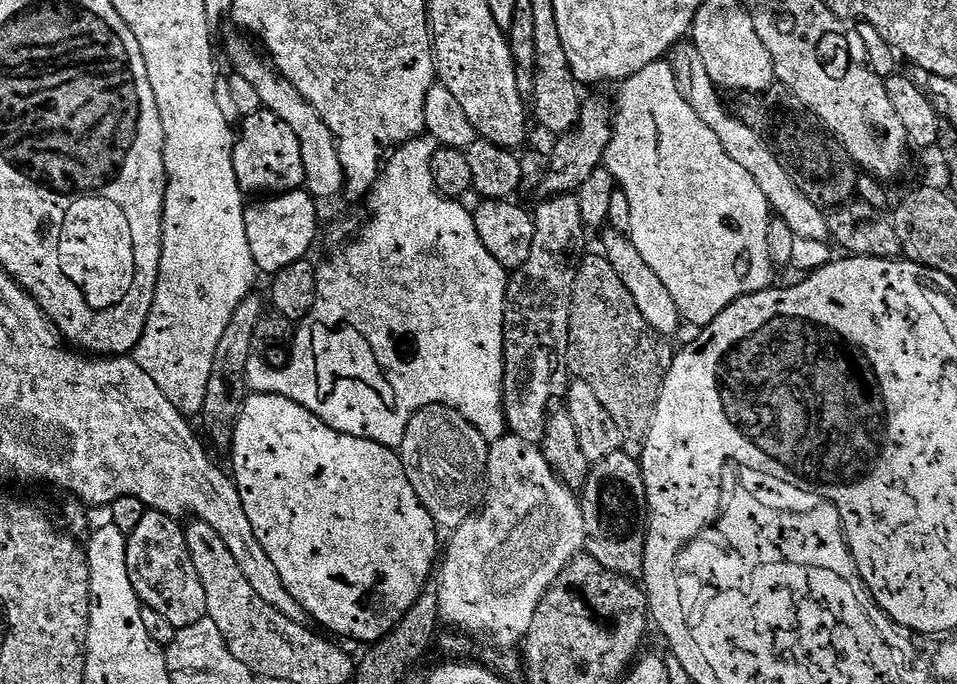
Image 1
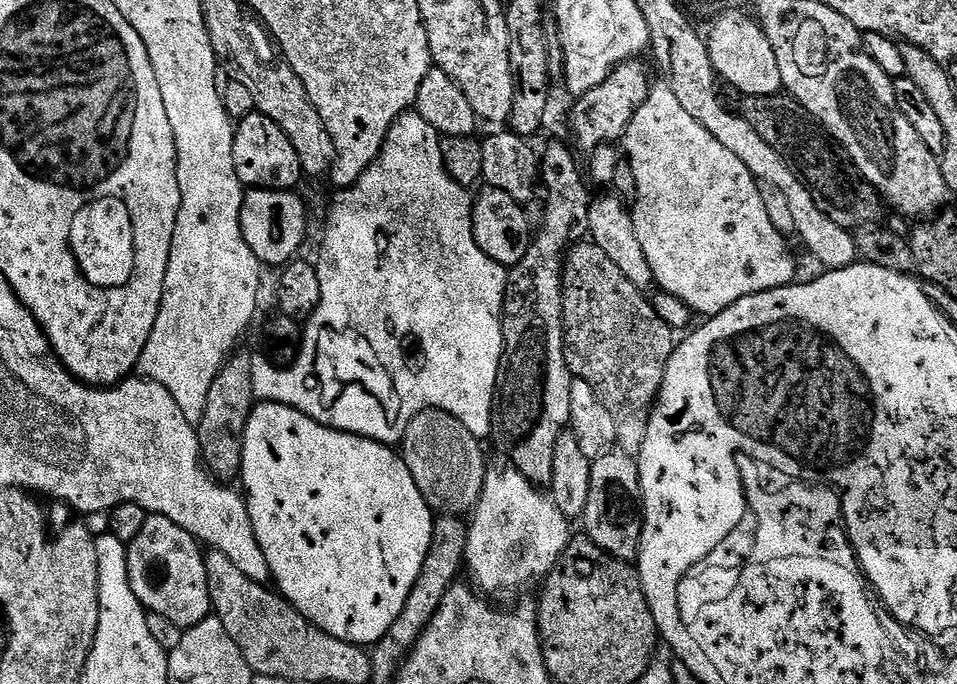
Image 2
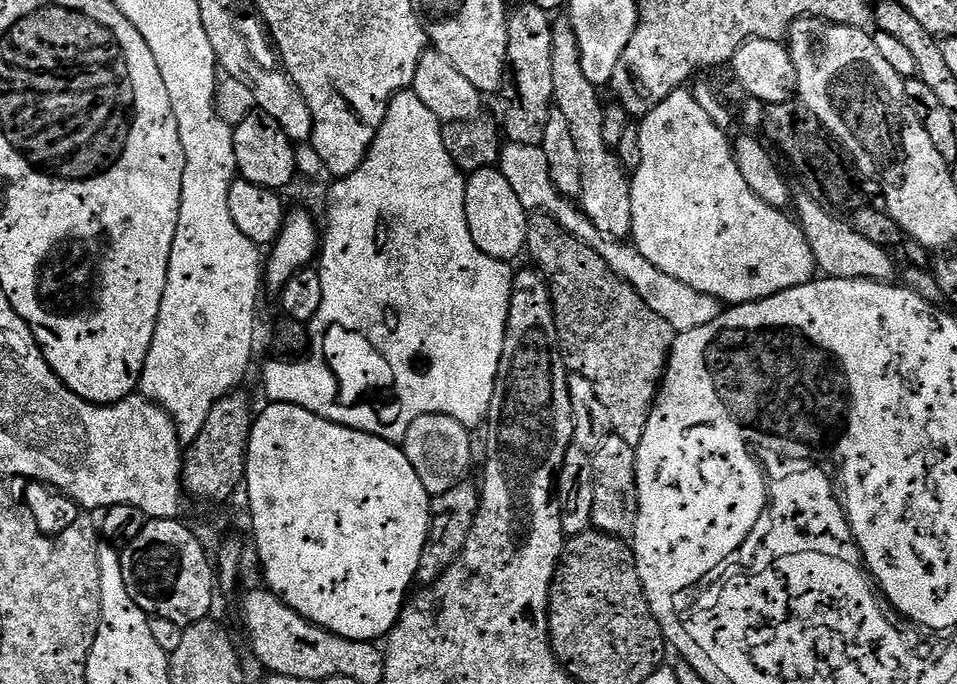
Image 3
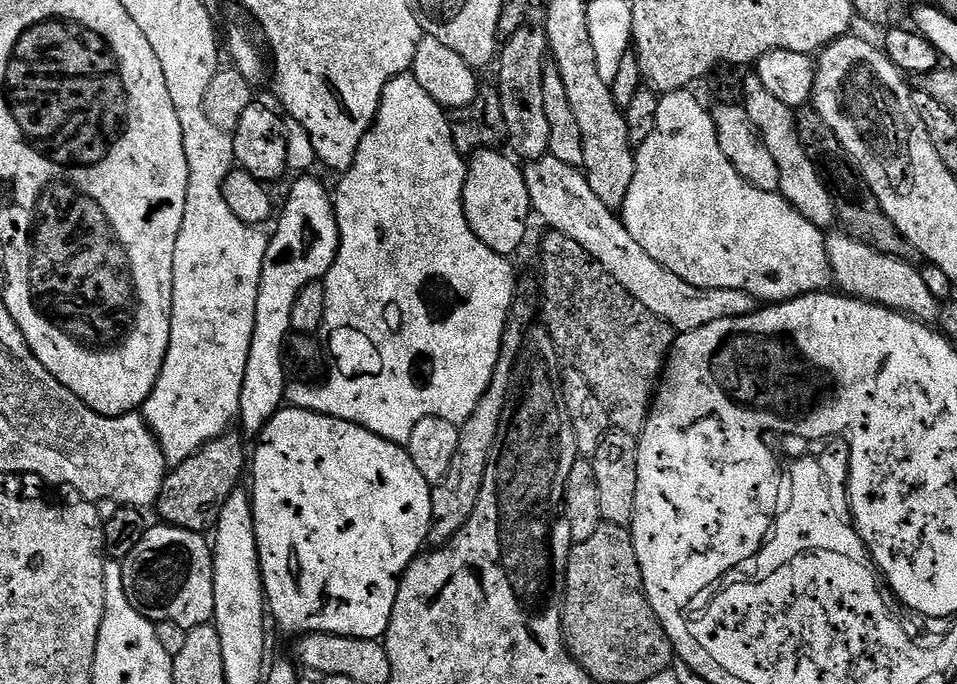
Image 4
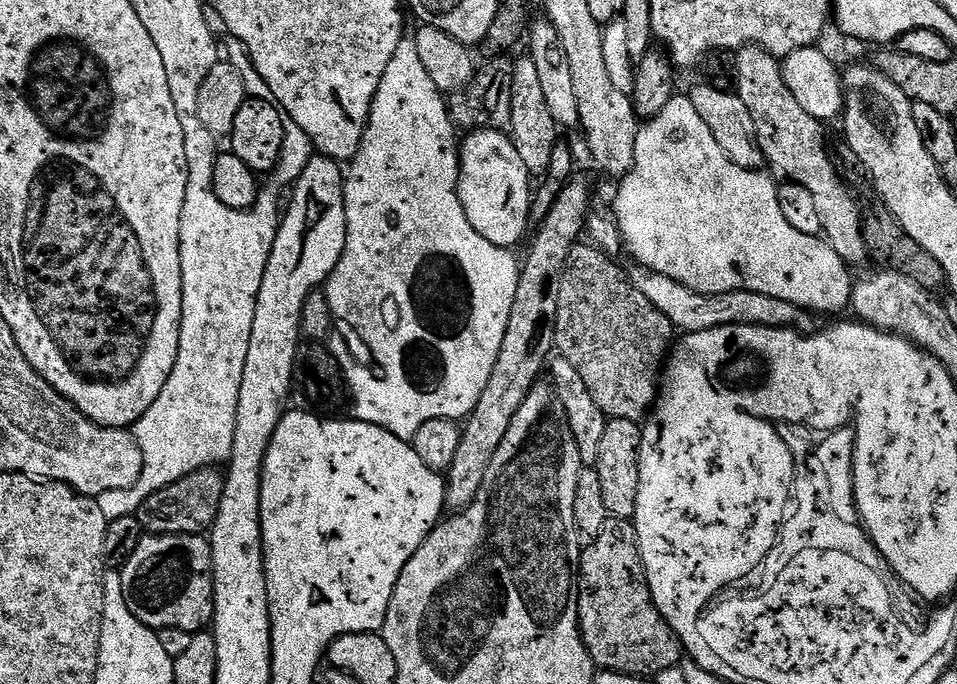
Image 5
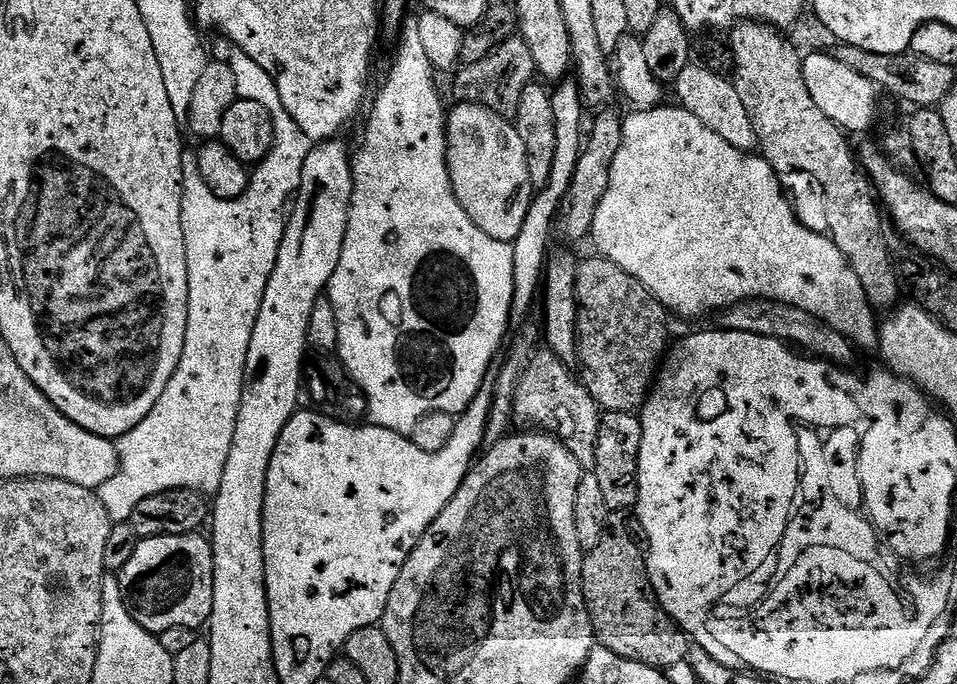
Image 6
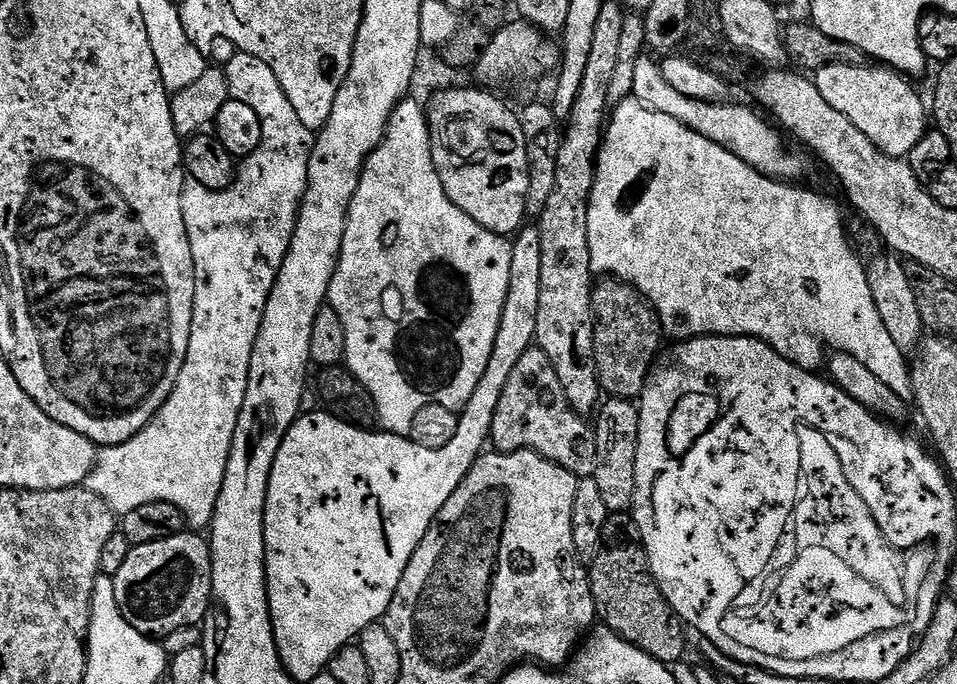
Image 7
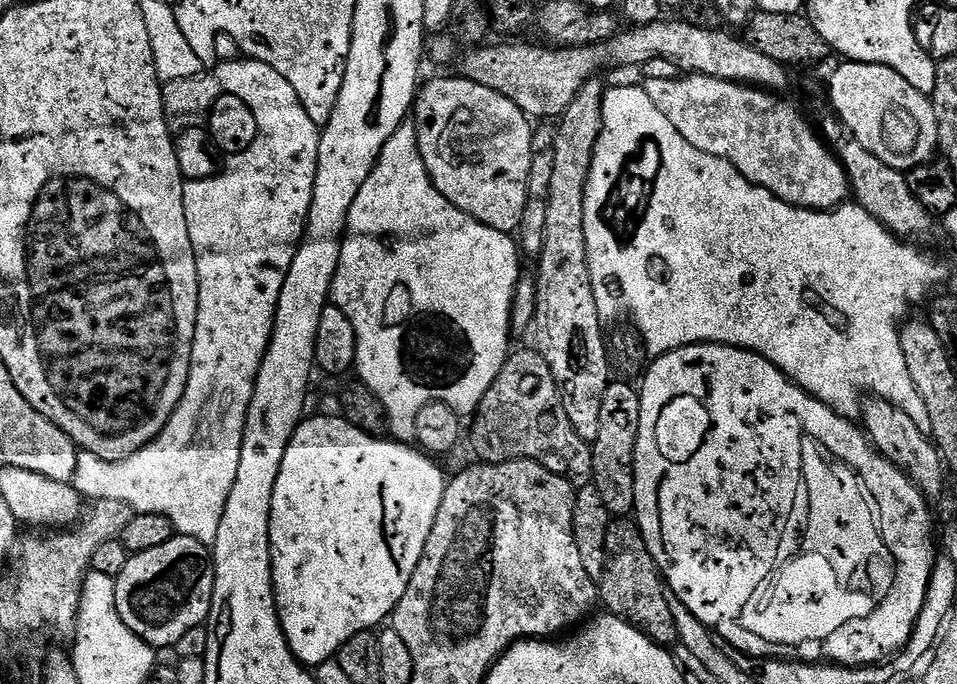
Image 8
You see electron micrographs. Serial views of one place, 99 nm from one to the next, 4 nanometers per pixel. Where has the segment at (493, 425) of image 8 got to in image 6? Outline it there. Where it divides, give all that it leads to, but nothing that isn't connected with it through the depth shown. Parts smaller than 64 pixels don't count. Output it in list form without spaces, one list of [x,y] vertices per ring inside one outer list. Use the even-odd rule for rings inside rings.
[[[537,351],[520,376],[516,397],[512,403],[512,419],[520,426],[535,426],[545,434],[551,434],[564,444],[580,463],[581,469],[596,467],[596,447],[602,409],[573,374],[569,365],[563,364],[553,352]]]

